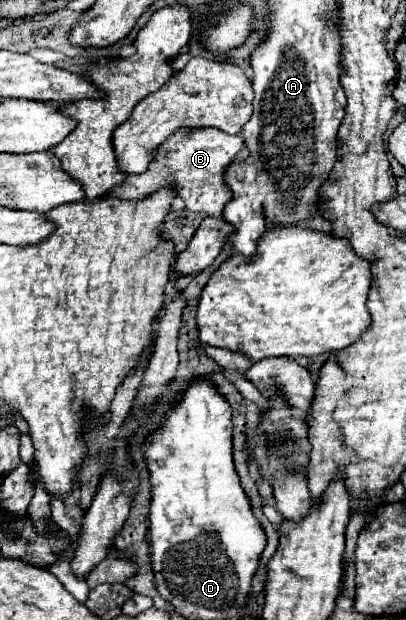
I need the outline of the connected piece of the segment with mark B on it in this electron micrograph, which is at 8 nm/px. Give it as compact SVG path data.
M199 128L195 132L177 132L171 140L159 146L155 160L149 164L145 174L127 176L121 186L111 190L113 198L121 200L143 200L161 188L175 188L175 200L179 212L169 212L163 220L163 240L173 240L175 254L183 252L191 242L201 220L207 216L221 216L227 200L231 200L231 190L223 182L223 172L229 162L243 148L241 136L227 136L225 132L213 128Z

